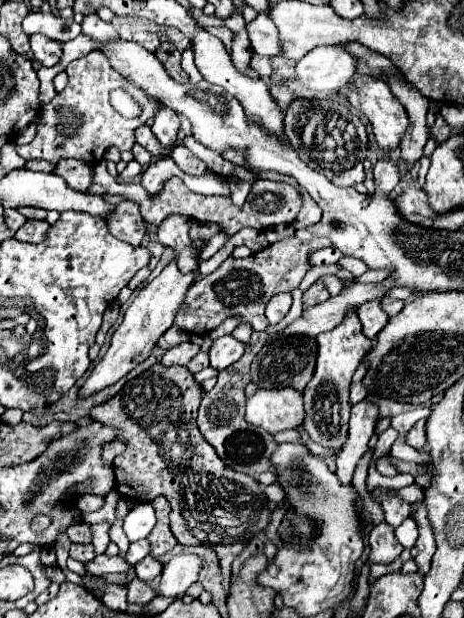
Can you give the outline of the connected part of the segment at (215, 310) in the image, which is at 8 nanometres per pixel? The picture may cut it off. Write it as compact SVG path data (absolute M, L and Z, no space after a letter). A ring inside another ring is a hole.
M297 237L283 239L279 243L269 245L267 249L249 255L247 259L235 259L227 257L211 275L207 275L203 281L195 283L189 293L185 295L187 309L179 309L175 317L175 325L185 329L193 335L205 335L219 327L229 317L239 317L241 323L249 323L253 331L263 331L269 321L265 319L265 305L273 295L281 291L293 291L303 281L305 273L313 267L309 263L309 257L313 251L333 247L331 241L325 239L311 239L311 241L299 241ZM221 287L235 287L235 295L231 291L225 291Z

